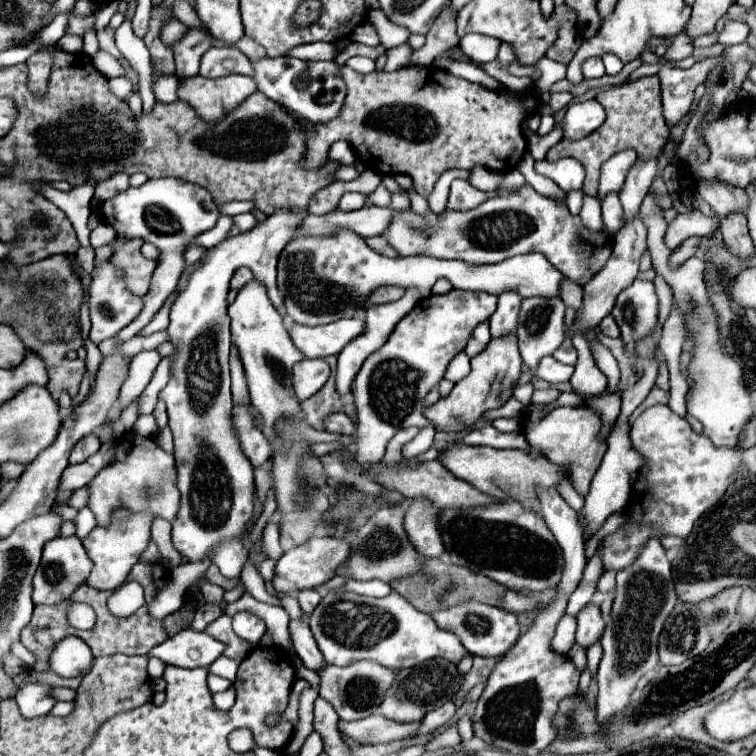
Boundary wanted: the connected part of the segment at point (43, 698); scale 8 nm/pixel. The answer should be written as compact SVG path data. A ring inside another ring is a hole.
M33 682L33 684L25 684L23 688L19 688L15 694L15 700L19 704L21 716L23 718L37 718L37 716L49 714L57 702L51 696L51 690L53 688L45 682Z

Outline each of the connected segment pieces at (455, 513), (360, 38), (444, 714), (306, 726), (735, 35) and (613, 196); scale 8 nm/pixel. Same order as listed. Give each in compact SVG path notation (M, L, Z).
M499 502L499 504L487 504L485 508L443 508L439 512L439 528L441 538L445 544L445 550L451 552L451 544L455 554L461 558L467 558L469 568L473 572L483 572L483 576L495 580L497 584L509 588L509 590L531 590L531 592L543 592L547 588L557 586L563 572L563 552L557 546L555 536L547 528L545 520L535 514L533 510L525 508L519 502Z
M363 22L363 24L353 30L351 40L367 44L367 46L377 46L379 44L379 34L377 34L375 28L369 22Z
M449 700L449 702L447 702L445 706L441 706L441 708L435 708L431 714L427 714L427 716L423 718L423 724L421 724L421 728L419 728L417 734L429 734L429 732L433 732L435 728L447 724L447 722L453 718L455 710L457 710L457 708L455 708L453 700Z
M307 688L301 698L299 698L299 724L297 730L293 734L293 738L289 740L289 744L285 746L287 754L295 754L299 752L299 748L303 746L307 734L313 730L313 702L317 698L317 690L315 688Z
M731 20L725 24L723 32L719 34L719 42L725 46L727 44L739 44L747 38L747 34L749 34L749 26L745 22L733 22Z
M609 192L601 198L601 210L603 210L603 226L609 234L619 232L623 226L623 208L619 202L619 192Z

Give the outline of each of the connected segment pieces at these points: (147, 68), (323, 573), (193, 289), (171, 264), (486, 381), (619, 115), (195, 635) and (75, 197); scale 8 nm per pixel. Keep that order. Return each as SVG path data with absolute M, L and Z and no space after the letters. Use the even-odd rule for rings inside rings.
M127 18L115 32L115 40L117 40L117 48L123 52L125 60L137 70L139 74L139 86L137 92L143 98L143 110L149 112L153 108L155 96L151 90L151 58L149 58L149 50L145 46L145 42L141 38L137 38L131 30L131 20Z
M313 536L305 544L295 546L293 550L285 552L279 558L279 562L275 566L273 586L279 592L295 592L295 590L303 590L303 588L317 588L337 574L337 568L341 568L349 560L349 554L351 554L351 546L345 538L337 538L337 536L317 538L317 536Z
M277 208L273 216L267 216L267 220L257 222L253 230L247 230L243 234L237 234L233 238L223 240L215 248L207 252L203 262L195 268L195 272L189 276L189 282L185 290L179 292L177 300L171 306L171 324L167 328L171 342L175 344L175 352L171 354L171 380L169 384L159 392L159 400L167 404L169 414L169 428L177 430L177 472L179 482L177 488L181 492L181 508L177 518L173 520L173 544L175 548L187 556L191 562L201 560L205 554L211 552L211 562L221 570L225 578L239 578L243 564L247 562L247 548L239 540L245 532L247 522L253 514L253 466L249 458L243 454L243 448L239 446L239 438L233 426L233 402L231 402L231 390L229 390L229 348L231 348L231 332L229 332L229 316L227 316L227 292L229 292L229 280L233 272L239 266L249 266L255 272L255 278L261 280L267 286L267 294L273 302L273 306L283 312L283 296L277 290L275 276L277 276L277 258L287 242L291 242L297 234L297 228L301 228L301 220L307 214L307 208ZM193 360L193 406L191 406L191 388L189 388L189 364Z
M155 178L155 180L147 180L143 186L127 188L125 192L117 194L113 200L103 202L101 218L109 226L113 226L117 230L117 234L127 234L131 238L147 240L161 250L159 266L153 272L151 288L145 294L145 306L143 306L141 314L117 334L119 340L129 340L143 326L149 324L153 314L163 306L167 296L175 290L179 276L185 268L183 252L187 248L187 242L191 242L203 230L213 228L219 218L219 212L217 212L217 206L215 206L211 194L205 188L201 188L197 184L189 184L185 180L177 180L177 178Z
M515 332L491 338L485 352L479 352L477 356L471 358L471 372L455 384L455 388L447 398L439 398L435 404L423 406L423 416L429 422L441 426L441 430L445 432L461 432L473 426L485 410L503 406L511 398L519 376L521 376L521 356L517 350Z
M645 76L645 78L639 78L635 82L627 82L623 86L603 90L597 94L597 100L605 108L607 120L593 134L589 134L577 142L575 140L561 140L559 144L555 144L547 152L547 160L557 160L563 156L577 158L587 172L583 192L587 196L595 196L595 198L597 198L597 186L599 186L599 168L609 156L613 156L615 152L625 150L625 148L637 150L639 158L657 156L663 150L667 136L669 136L669 128L663 120L661 92L659 92L659 78L657 76Z
M185 628L167 638L163 644L155 646L149 652L149 658L161 658L165 664L179 668L207 668L219 656L223 656L223 650L225 644L221 644L207 632L193 632L193 628Z
M33 182L35 184L35 190L47 198L49 202L53 202L57 208L61 208L67 218L71 220L75 232L77 232L77 238L81 242L81 246L89 246L89 228L87 228L87 218L91 214L91 208L89 208L89 202L93 198L93 184L91 182L85 182L83 186L77 186L77 188L71 188L69 192L61 192L61 190L55 190L47 184L41 184L41 182Z

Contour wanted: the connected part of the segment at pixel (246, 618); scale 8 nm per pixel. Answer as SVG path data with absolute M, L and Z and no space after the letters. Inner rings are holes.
M237 612L233 616L233 630L239 638L245 638L249 640L251 644L259 644L259 638L263 636L265 632L265 622L249 612Z

